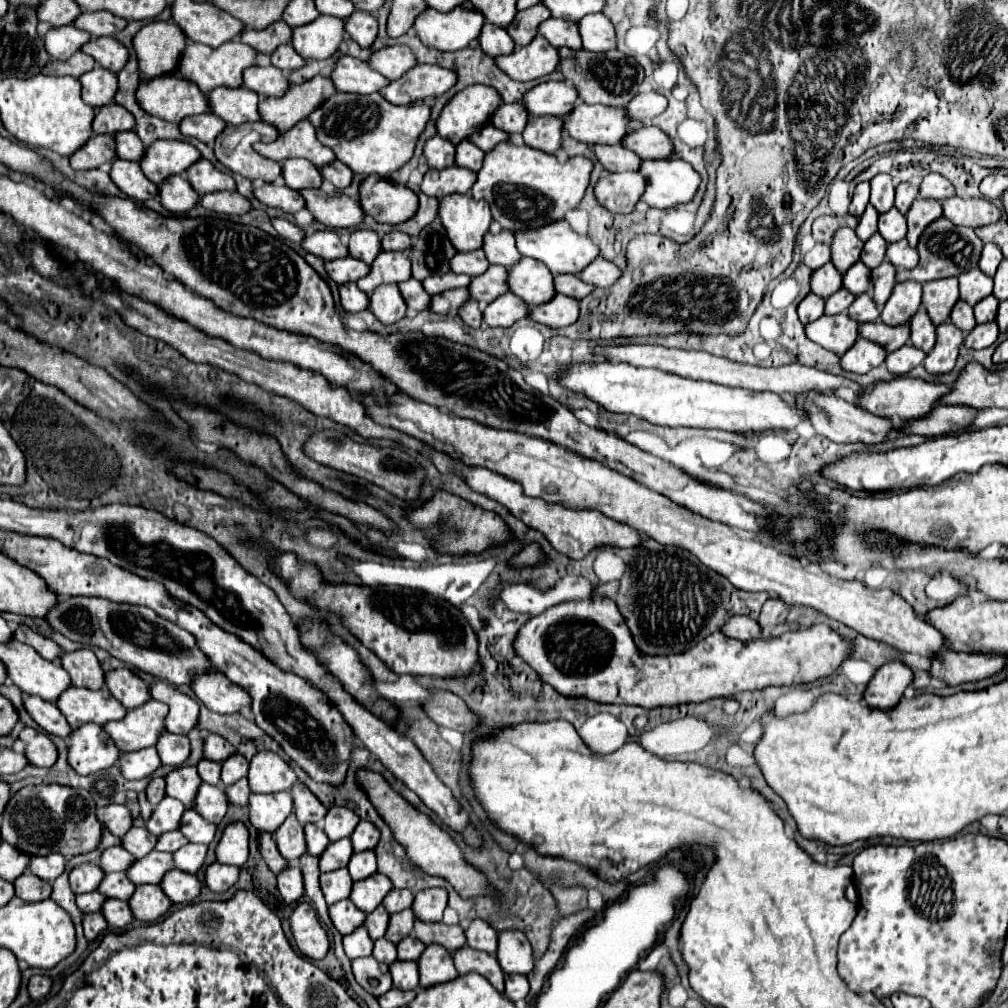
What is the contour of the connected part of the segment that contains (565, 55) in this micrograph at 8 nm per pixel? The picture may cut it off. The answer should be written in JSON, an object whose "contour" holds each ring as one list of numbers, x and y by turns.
{"contour":[[560,48,560,70,576,86,578,98,586,104,606,104,614,108,624,108,638,92,638,84,644,78,642,66,618,50,608,52,590,52,590,50,572,50]]}

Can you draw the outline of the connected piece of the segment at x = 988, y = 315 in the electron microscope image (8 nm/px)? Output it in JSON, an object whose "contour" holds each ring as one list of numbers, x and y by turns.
{"contour":[[990,294,986,298,982,298,976,306,974,306,974,314,976,314,976,322,990,322,996,318,996,310,998,310,998,300]]}

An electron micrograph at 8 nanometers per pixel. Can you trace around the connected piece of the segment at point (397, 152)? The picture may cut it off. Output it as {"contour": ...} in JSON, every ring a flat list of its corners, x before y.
{"contour":[[336,92,324,100,308,120,316,128,320,144,328,146,340,162,356,174,376,174,388,178,394,170,404,166,414,144,430,118,430,106,424,102,410,102,408,106,392,106,378,92,374,94,348,94]]}

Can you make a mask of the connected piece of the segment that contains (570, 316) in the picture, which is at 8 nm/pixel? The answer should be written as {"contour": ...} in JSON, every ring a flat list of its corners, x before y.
{"contour":[[556,294,556,298,552,298,552,302,544,302,544,306,532,308,532,314,528,314,528,316,538,324,546,324,552,328,564,328,564,326,576,322,578,300,564,296,564,294]]}

